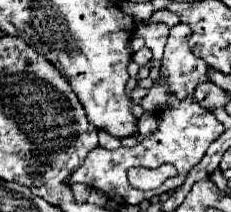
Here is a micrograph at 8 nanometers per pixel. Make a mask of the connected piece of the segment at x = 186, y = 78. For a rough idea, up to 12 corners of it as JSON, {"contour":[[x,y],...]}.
{"contour":[[173,26],[163,56],[177,98],[207,80],[209,66],[189,50],[191,30]]}

